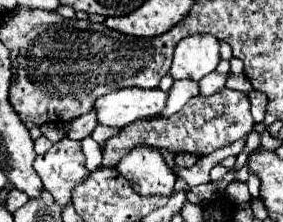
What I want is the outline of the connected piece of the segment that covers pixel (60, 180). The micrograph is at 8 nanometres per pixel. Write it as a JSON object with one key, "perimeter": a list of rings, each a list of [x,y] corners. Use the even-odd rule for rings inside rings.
{"perimeter":[[[61,138],[53,144],[53,148],[37,156],[33,166],[43,180],[43,186],[55,196],[59,206],[69,204],[73,186],[81,184],[89,176],[81,142],[69,138]]]}

